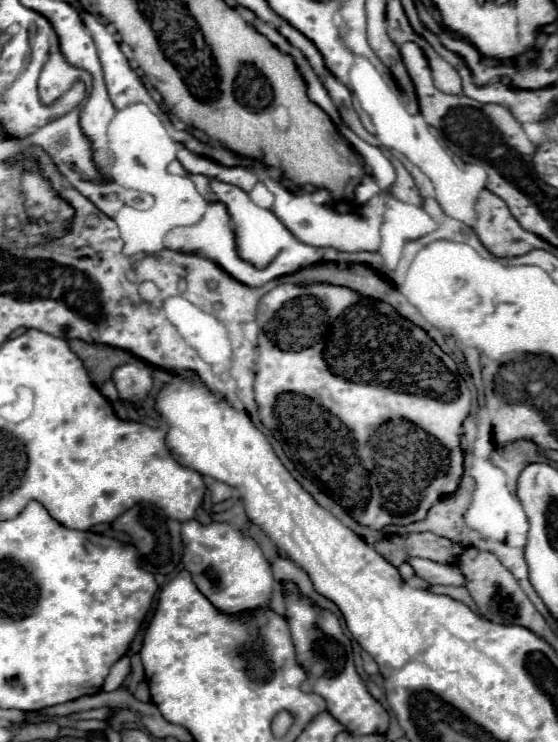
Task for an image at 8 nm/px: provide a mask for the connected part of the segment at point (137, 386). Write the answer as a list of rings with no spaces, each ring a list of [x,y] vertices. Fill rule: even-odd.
[[[134,361],[118,367],[112,375],[118,395],[124,403],[138,405],[152,389],[152,367],[144,361]]]

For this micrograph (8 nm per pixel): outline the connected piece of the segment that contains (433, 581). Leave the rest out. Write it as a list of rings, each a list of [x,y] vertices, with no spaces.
[[[410,557],[408,565],[414,573],[430,585],[464,585],[464,575],[454,565],[440,565],[436,561]]]

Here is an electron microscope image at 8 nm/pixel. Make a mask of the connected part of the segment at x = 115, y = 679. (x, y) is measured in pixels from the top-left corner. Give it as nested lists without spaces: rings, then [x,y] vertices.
[[[124,655],[122,659],[118,659],[118,661],[112,665],[112,669],[110,669],[110,673],[108,673],[102,689],[104,689],[104,691],[114,691],[114,689],[118,689],[118,687],[124,683],[124,677],[128,675],[128,671],[130,671],[130,659]]]

